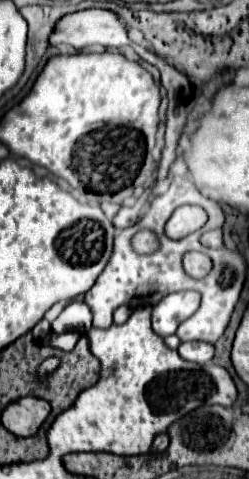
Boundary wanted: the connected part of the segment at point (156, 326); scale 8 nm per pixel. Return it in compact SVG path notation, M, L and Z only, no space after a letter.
M179 291L163 297L151 309L153 331L161 337L173 335L177 325L199 309L199 303L201 303L201 297L195 291Z

